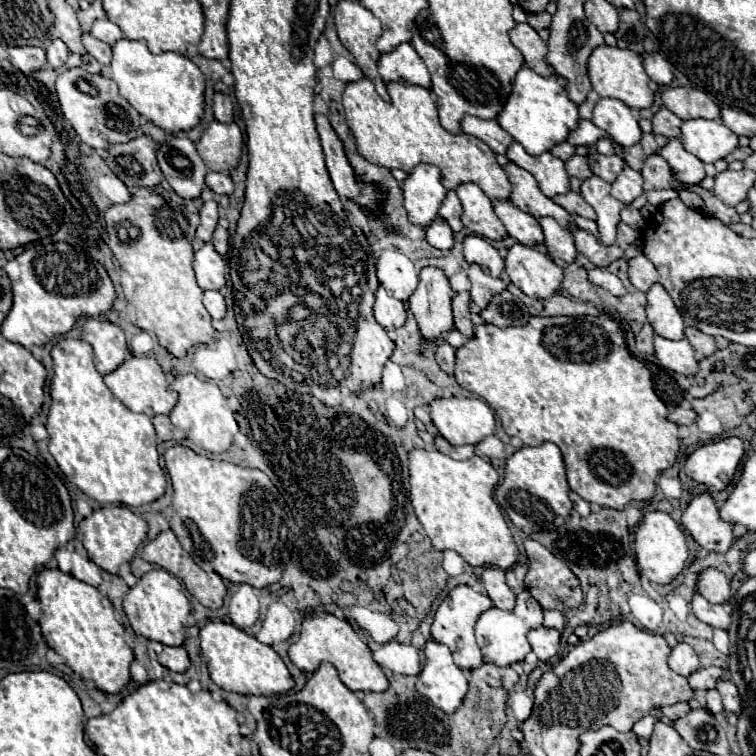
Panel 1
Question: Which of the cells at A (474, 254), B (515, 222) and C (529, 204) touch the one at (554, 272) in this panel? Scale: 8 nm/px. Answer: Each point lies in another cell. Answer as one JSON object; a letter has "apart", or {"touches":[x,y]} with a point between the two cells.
{"A":{"touches":[504,264]},"B":{"touches":[527,244]},"C":"apart"}

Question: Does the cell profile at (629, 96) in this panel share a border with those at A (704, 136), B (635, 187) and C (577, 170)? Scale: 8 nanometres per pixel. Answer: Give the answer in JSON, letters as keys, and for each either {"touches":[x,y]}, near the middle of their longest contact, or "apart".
{"A":"apart","B":"apart","C":"apart"}

